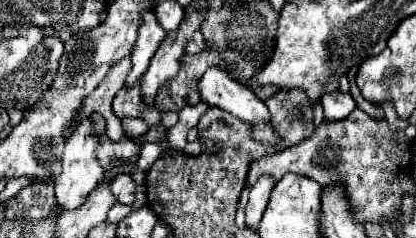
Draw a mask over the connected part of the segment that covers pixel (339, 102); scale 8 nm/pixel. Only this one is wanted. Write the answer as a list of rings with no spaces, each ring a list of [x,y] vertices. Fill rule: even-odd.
[[[336,90],[322,96],[322,106],[324,106],[324,120],[332,122],[332,120],[346,118],[356,108],[356,102],[350,94]]]

